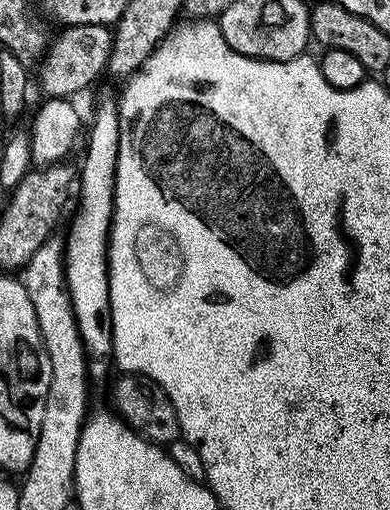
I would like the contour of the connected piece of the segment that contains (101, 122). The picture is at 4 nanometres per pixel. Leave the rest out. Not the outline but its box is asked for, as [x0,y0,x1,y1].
[64,101,118,376]

